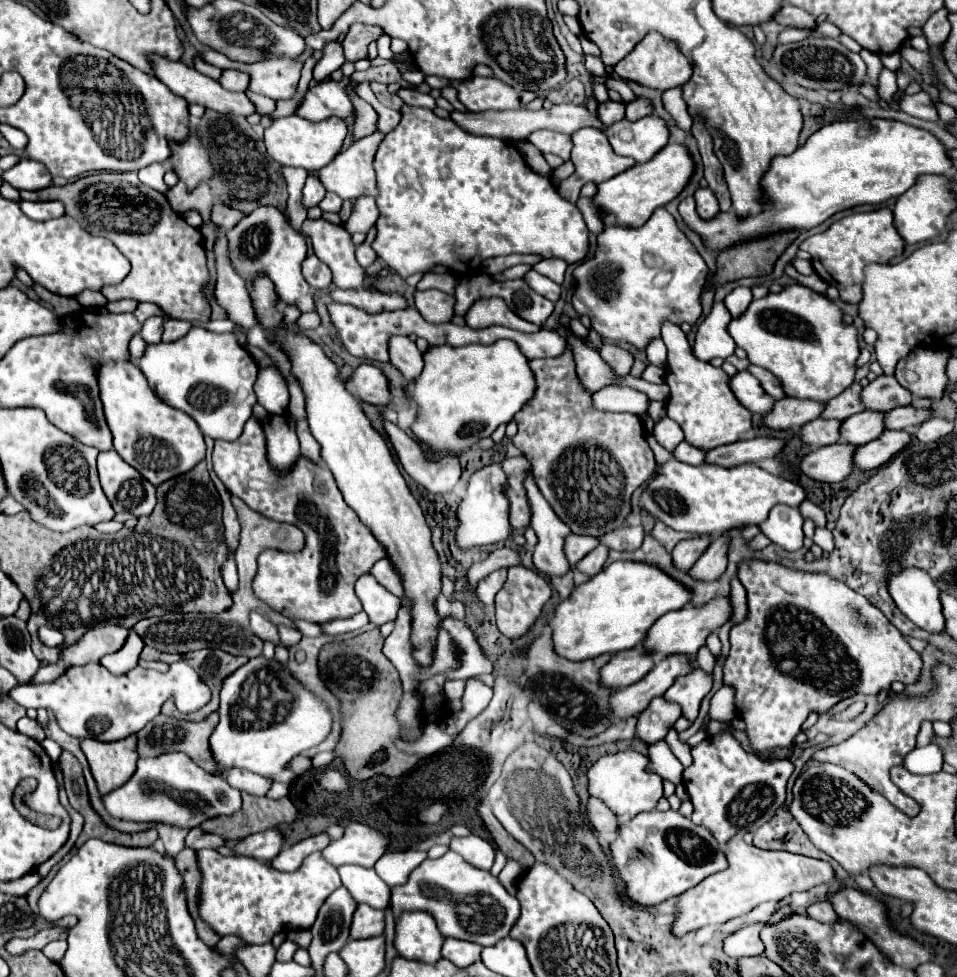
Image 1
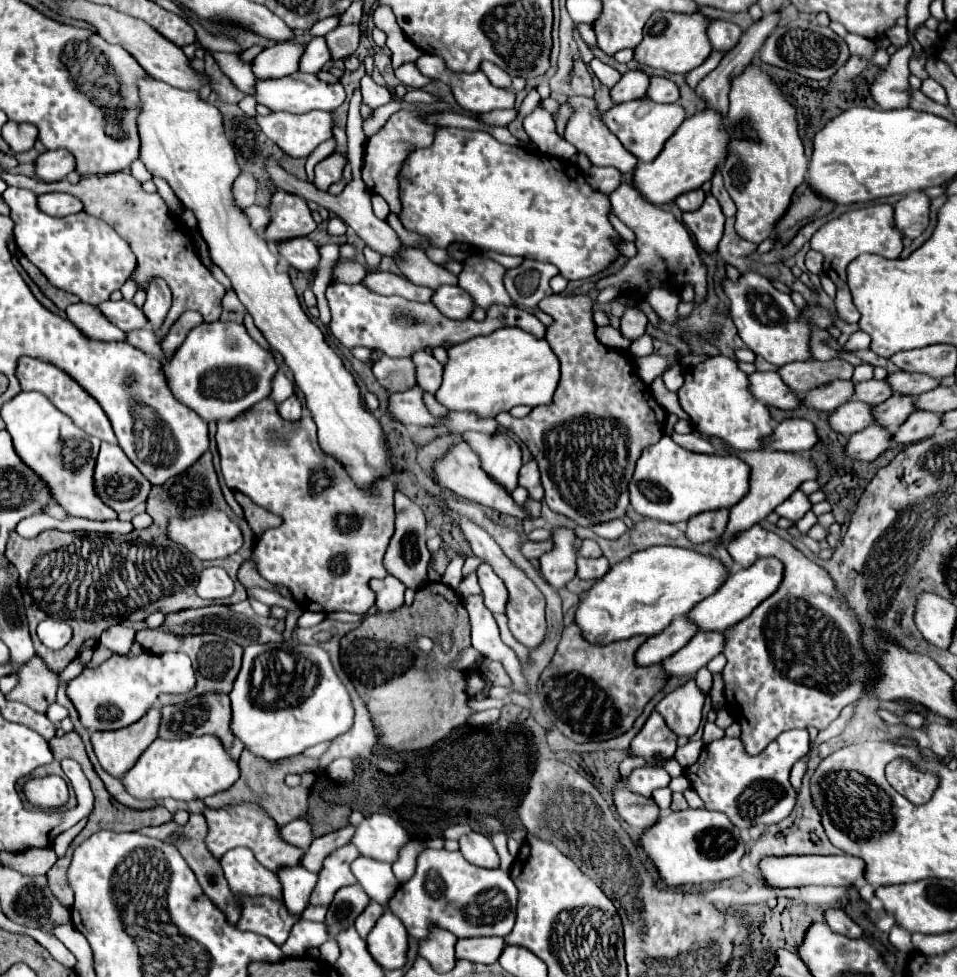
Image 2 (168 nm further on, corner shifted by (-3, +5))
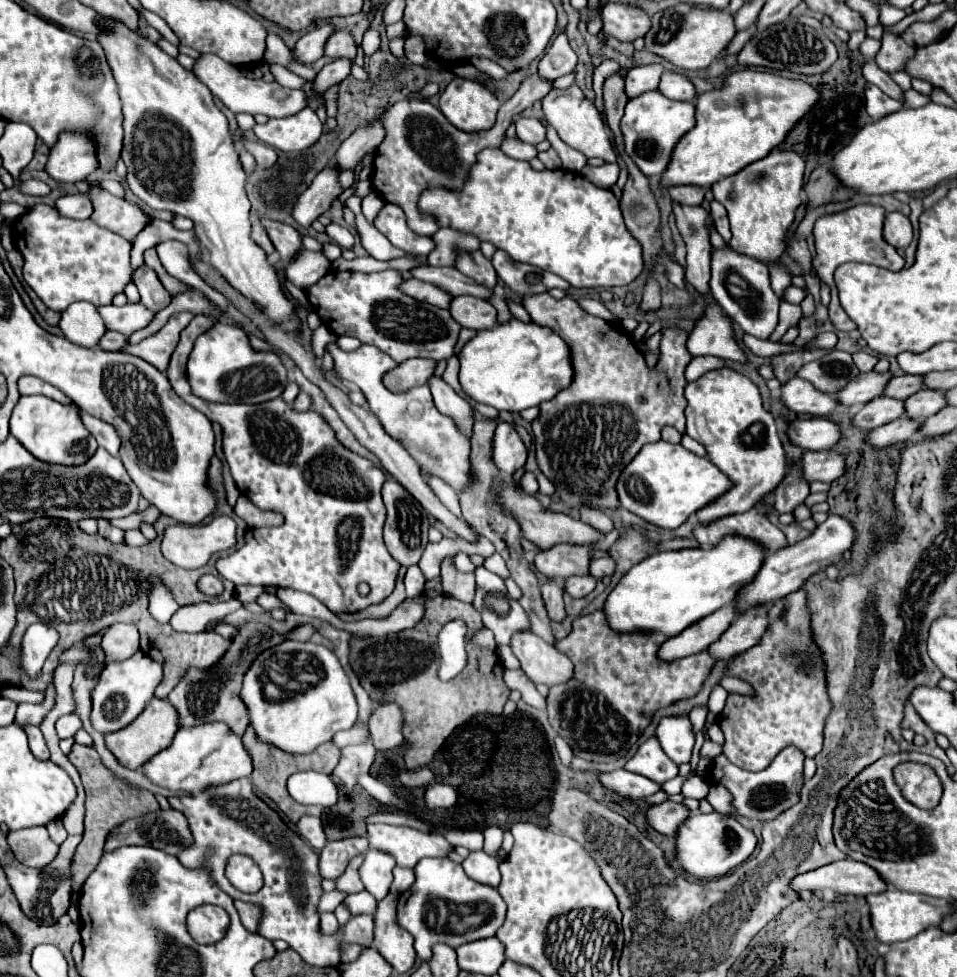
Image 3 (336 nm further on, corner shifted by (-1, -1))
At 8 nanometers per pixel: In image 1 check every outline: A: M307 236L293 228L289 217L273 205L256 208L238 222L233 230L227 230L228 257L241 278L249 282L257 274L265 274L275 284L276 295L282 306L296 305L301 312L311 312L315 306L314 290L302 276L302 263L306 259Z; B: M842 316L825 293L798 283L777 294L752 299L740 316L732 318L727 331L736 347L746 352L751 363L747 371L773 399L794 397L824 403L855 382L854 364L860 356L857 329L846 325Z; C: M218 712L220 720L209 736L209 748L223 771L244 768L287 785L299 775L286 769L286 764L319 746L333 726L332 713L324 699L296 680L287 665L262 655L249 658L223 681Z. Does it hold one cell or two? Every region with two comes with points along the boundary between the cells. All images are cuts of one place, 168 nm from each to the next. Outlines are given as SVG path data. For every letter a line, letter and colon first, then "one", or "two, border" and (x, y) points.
A: one
B: two, border (751, 365), (765, 367), (774, 374), (779, 380), (785, 396)
C: one

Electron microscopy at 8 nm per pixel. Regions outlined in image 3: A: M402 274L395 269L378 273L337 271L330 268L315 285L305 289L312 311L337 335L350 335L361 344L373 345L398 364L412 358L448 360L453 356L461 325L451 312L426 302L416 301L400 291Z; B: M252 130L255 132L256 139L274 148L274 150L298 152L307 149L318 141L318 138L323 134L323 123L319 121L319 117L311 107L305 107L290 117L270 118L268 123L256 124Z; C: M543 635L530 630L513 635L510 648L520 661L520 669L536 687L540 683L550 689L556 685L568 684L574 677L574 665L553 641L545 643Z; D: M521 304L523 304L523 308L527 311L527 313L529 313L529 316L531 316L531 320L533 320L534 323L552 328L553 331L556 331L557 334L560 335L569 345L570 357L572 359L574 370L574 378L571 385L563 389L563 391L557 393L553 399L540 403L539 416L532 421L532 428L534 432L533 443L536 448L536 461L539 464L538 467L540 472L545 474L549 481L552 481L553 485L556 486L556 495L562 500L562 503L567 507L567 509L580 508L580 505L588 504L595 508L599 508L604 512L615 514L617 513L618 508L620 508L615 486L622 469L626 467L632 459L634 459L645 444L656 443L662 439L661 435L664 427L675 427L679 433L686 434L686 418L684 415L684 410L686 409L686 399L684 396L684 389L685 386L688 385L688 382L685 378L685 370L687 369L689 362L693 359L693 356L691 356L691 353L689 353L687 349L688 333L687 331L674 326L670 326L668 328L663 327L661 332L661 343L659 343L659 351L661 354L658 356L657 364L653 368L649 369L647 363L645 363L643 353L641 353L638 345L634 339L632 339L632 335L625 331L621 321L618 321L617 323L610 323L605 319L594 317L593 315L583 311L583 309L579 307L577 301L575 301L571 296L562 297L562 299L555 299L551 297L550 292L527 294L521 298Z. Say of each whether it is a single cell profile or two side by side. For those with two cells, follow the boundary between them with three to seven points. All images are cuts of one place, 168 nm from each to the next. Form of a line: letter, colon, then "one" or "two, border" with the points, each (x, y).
A: one
B: one
C: one
D: one

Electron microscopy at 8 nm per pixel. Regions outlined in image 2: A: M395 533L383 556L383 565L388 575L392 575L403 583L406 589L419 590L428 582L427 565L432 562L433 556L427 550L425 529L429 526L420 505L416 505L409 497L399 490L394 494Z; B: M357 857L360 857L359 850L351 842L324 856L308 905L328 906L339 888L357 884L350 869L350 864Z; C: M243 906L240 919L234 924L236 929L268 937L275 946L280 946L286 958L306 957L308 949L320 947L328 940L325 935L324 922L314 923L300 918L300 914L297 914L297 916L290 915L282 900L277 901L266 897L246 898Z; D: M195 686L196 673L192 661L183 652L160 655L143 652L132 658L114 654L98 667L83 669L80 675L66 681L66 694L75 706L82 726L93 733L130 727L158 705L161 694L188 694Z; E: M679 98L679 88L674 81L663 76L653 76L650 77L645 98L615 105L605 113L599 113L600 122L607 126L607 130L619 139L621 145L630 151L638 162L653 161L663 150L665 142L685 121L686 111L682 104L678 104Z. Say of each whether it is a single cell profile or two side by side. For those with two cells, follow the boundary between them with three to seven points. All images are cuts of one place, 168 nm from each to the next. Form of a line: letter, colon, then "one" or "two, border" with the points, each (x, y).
A: one
B: one
C: two, border (300, 918), (291, 926), (281, 946)
D: one
E: two, border (645, 98), (654, 102), (677, 102)

